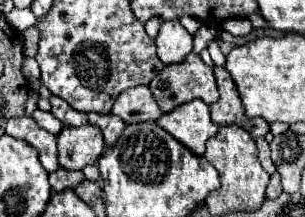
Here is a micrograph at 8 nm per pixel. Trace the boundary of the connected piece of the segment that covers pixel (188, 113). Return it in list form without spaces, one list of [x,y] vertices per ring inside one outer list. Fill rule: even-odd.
[[[194,99],[186,105],[180,105],[176,111],[162,115],[158,125],[186,145],[192,153],[204,155],[206,141],[218,133],[218,127],[208,119],[208,113],[208,105]]]

